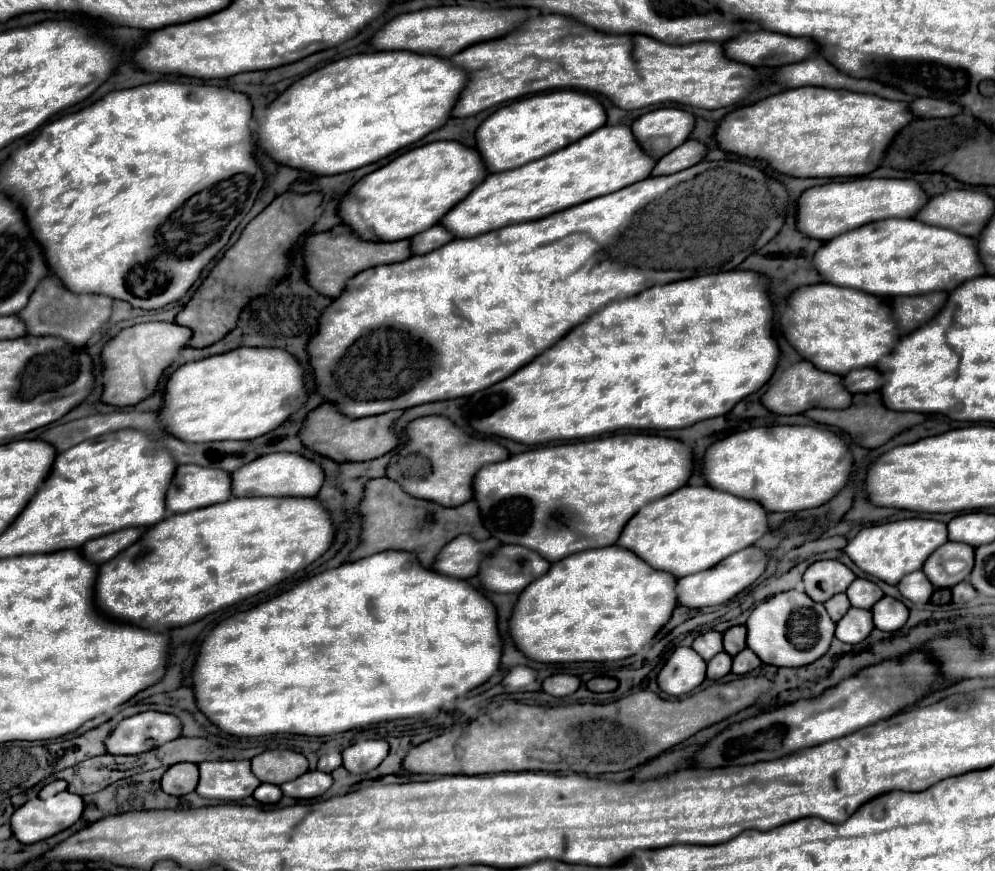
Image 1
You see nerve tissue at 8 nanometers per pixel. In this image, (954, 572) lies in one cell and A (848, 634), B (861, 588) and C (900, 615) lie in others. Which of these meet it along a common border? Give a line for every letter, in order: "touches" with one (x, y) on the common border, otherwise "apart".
A: apart
B: apart
C: apart

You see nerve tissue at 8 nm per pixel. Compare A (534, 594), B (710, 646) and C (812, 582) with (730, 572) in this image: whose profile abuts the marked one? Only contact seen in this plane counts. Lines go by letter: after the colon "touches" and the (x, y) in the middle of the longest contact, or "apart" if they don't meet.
A: touches (674, 592)
B: apart
C: apart

